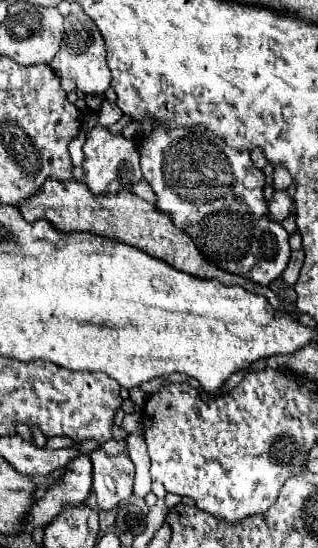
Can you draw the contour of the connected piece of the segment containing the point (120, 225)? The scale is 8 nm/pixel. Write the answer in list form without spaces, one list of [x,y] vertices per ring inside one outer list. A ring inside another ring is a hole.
[[[47,180],[43,188],[31,196],[29,200],[19,204],[19,210],[27,222],[35,220],[47,220],[51,222],[59,232],[91,232],[91,234],[101,234],[105,238],[113,238],[117,242],[125,242],[129,246],[135,246],[149,256],[161,258],[169,266],[193,274],[197,278],[217,278],[225,286],[243,286],[249,288],[255,294],[261,294],[269,300],[269,304],[277,310],[283,312],[295,312],[295,306],[283,304],[277,294],[273,294],[269,288],[263,288],[259,284],[253,284],[241,276],[233,276],[215,264],[209,264],[205,256],[201,256],[199,248],[189,240],[187,232],[181,232],[171,220],[171,216],[165,216],[155,204],[145,202],[143,198],[131,194],[131,192],[119,192],[119,194],[91,194],[87,184],[81,180]]]

